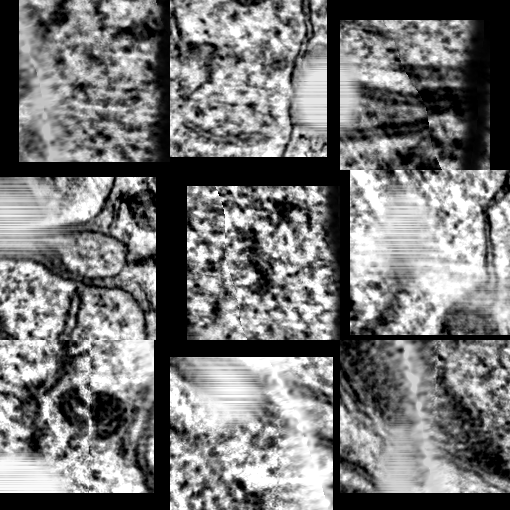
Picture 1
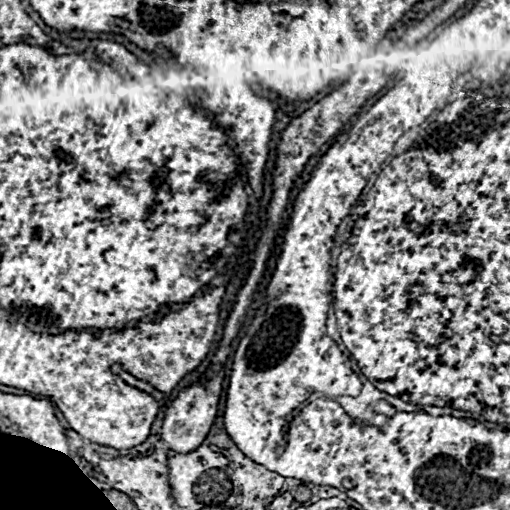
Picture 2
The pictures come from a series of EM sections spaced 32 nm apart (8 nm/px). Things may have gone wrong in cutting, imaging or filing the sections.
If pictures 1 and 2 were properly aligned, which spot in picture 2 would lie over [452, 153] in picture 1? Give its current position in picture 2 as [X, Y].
[197, 212]

